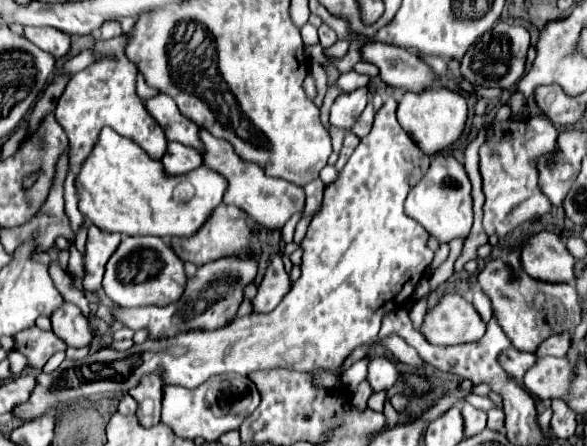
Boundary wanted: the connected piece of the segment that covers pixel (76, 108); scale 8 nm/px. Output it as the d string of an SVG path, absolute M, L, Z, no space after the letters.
M121 33L119 37L97 41L93 47L95 55L113 55L113 57L101 57L83 71L75 73L71 81L67 83L63 95L59 97L55 117L59 125L65 129L69 137L69 165L73 169L79 169L86 160L93 145L97 143L97 137L103 127L111 127L123 137L131 137L137 145L141 145L153 159L161 159L167 149L167 139L163 129L157 125L157 121L149 115L143 101L135 93L135 77L137 67L125 57L125 45L127 35Z

